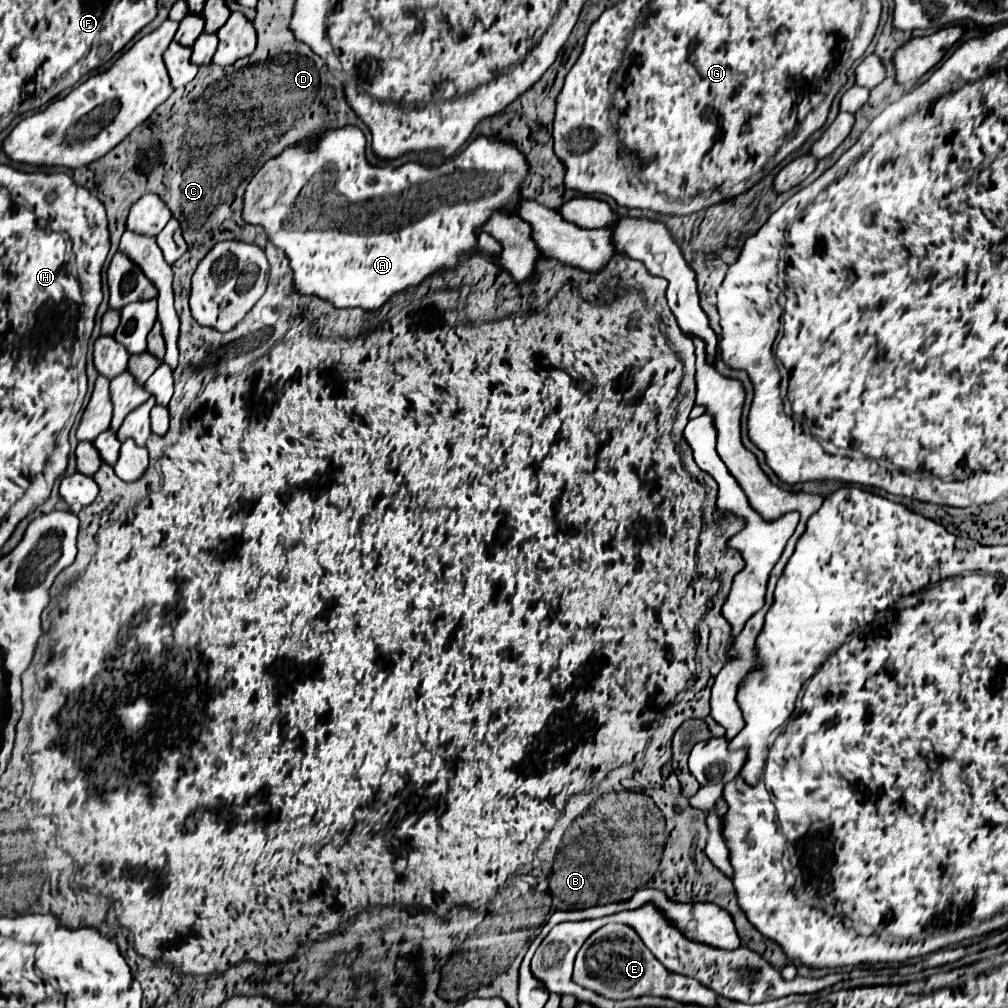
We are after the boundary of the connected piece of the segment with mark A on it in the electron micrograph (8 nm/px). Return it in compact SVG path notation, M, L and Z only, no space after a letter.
M344 126L344 128L338 128L338 130L330 128L330 130L322 130L320 134L314 134L310 138L298 140L294 146L288 146L282 154L270 158L268 164L264 164L254 174L254 178L250 180L250 184L244 192L242 218L244 218L244 222L248 222L252 226L262 226L266 230L268 240L278 250L282 250L286 254L286 258L290 260L292 288L294 288L296 294L318 296L318 298L330 302L336 308L354 308L356 306L356 308L374 312L374 310L382 308L394 294L422 284L432 274L452 270L466 258L472 258L472 256L484 256L484 258L490 258L490 260L498 258L500 248L502 248L500 242L494 240L488 232L476 234L476 230L482 228L494 212L518 214L518 208L520 208L520 202L522 202L520 192L522 192L522 184L524 184L528 172L530 172L530 166L528 166L526 154L520 152L516 142L512 142L512 140L492 140L492 138L486 138L484 134L480 134L458 156L448 158L438 166L426 166L426 164L420 164L420 162L406 162L398 168L392 168L392 166L374 166L366 160L366 136L360 128L356 128L356 126Z

